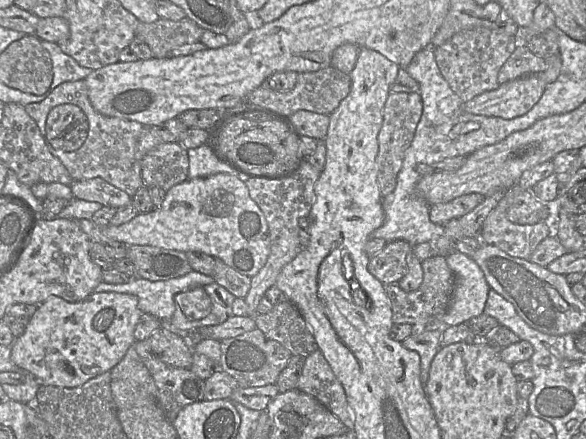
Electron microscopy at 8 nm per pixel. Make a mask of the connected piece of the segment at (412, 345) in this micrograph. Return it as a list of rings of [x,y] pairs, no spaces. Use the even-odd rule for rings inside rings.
[[[441,330],[425,332],[418,336],[411,335],[401,343],[410,350],[416,351],[420,356],[420,379],[425,387],[429,379],[431,362],[441,348]]]

